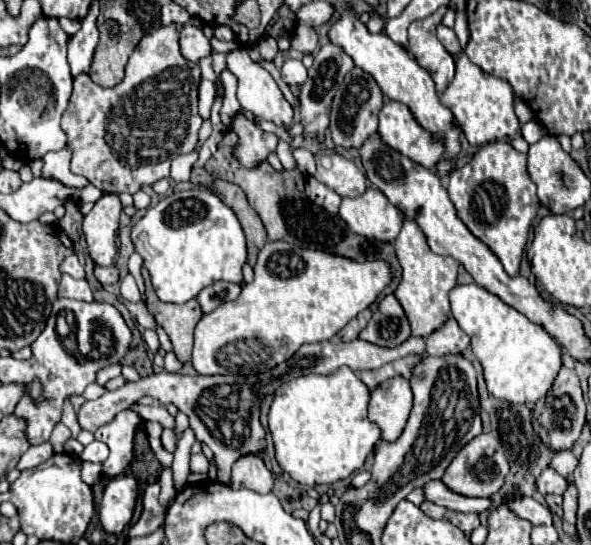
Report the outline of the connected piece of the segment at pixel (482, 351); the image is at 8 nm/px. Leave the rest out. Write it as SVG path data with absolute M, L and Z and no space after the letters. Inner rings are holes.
M475 283L453 287L449 299L451 299L453 317L457 319L459 327L471 337L471 349L483 367L489 393L495 399L505 399L511 403L535 403L539 397L545 397L561 369L561 349L557 341L541 325L531 323L523 313L509 307L497 295L489 293L487 289Z

